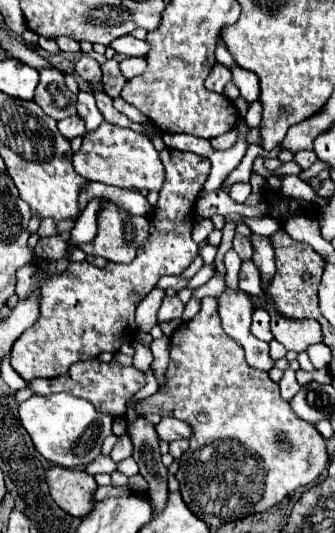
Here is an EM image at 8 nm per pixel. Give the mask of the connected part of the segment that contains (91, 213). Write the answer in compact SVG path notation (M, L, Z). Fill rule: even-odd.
M94 199L90 201L90 205L80 213L74 229L70 231L70 245L76 247L78 243L90 243L96 237L96 217L98 217L98 209L100 209L102 199Z

